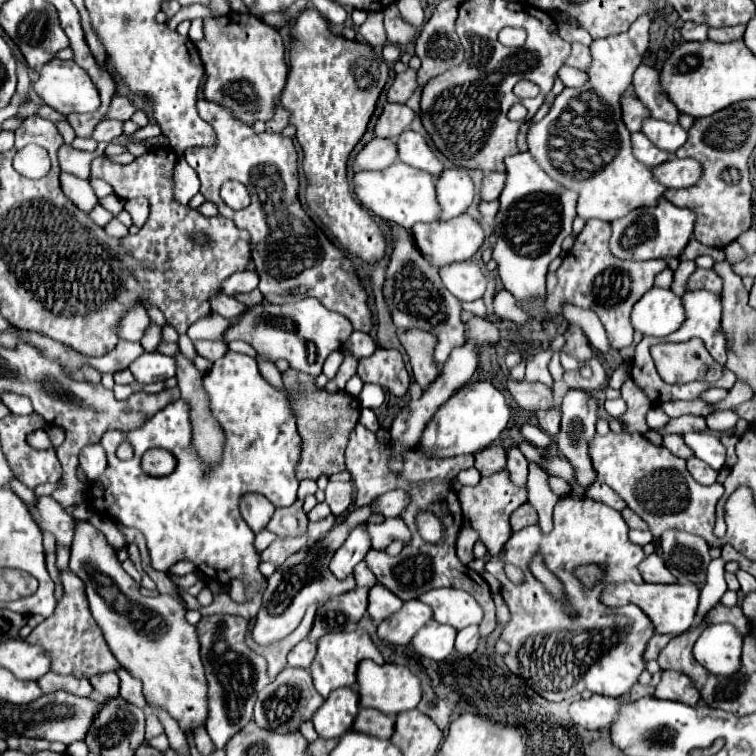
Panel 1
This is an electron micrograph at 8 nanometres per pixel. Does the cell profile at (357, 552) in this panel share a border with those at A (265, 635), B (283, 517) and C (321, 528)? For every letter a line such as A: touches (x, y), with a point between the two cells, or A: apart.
A: touches (336, 552)
B: apart
C: apart

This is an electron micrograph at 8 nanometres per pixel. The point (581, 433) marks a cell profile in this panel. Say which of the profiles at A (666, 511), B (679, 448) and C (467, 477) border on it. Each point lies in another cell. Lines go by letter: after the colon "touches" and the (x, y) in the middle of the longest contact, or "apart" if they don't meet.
A: touches (591, 459)
B: apart
C: apart

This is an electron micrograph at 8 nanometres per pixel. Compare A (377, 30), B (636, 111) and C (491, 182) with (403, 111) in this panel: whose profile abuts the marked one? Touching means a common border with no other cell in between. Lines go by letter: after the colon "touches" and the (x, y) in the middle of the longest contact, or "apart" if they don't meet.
A: apart
B: apart
C: apart

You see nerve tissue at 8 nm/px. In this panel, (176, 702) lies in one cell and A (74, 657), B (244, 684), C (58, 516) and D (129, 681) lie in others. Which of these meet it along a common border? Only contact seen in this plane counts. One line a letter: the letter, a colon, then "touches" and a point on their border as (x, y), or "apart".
A: touches (93, 617)
B: touches (203, 672)
C: touches (74, 533)
D: touches (138, 679)

